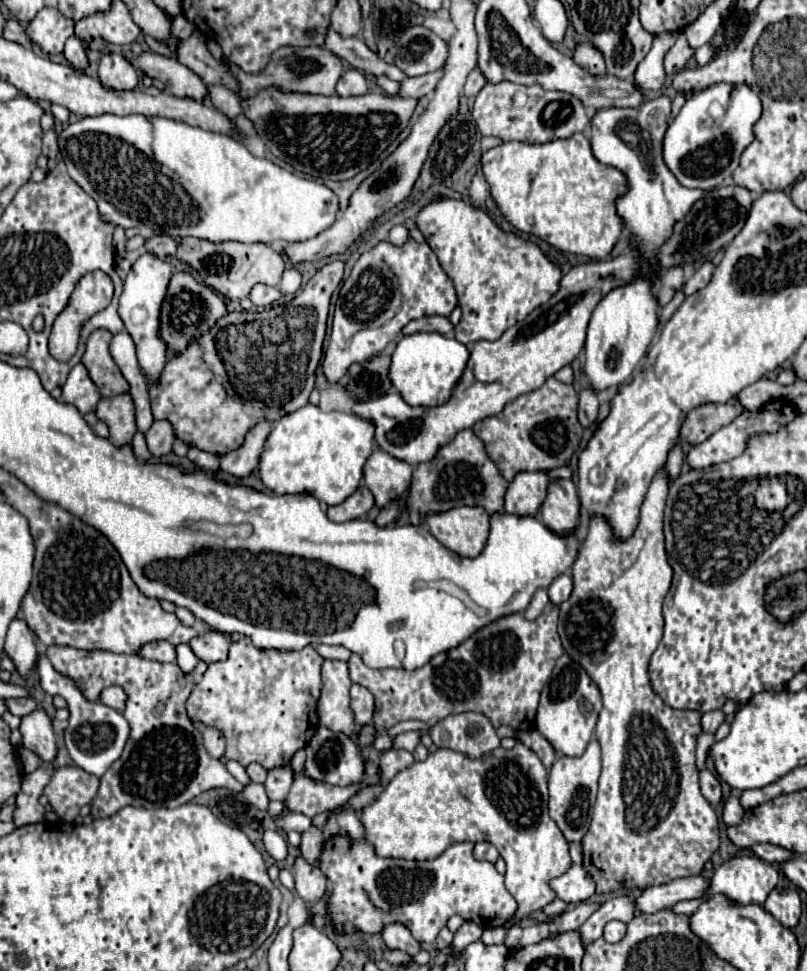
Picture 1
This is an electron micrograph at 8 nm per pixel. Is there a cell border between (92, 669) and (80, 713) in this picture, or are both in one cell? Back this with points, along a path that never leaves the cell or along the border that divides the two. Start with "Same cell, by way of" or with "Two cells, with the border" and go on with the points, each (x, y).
Two cells, with the border (83, 694), (85, 695), (85, 698), (88, 698), (90, 701), (99, 700)

